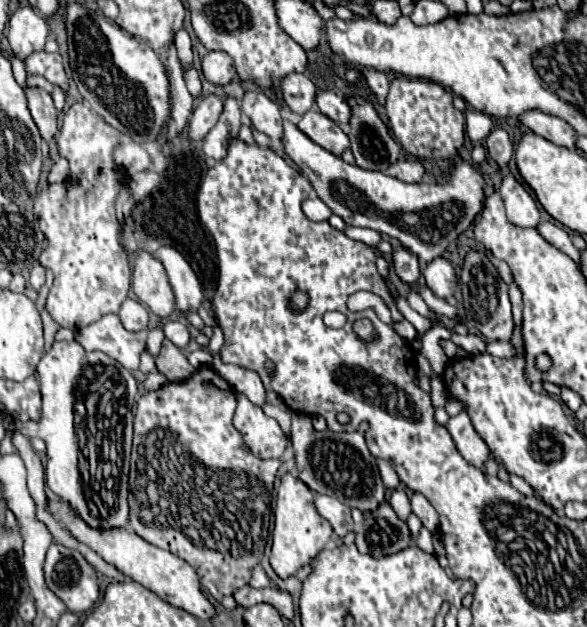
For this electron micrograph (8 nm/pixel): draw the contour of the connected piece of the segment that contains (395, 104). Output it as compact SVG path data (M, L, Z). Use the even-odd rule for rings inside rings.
M397 77L391 83L385 105L391 129L401 147L417 159L441 161L451 159L465 139L465 115L453 107L453 95L433 81Z

